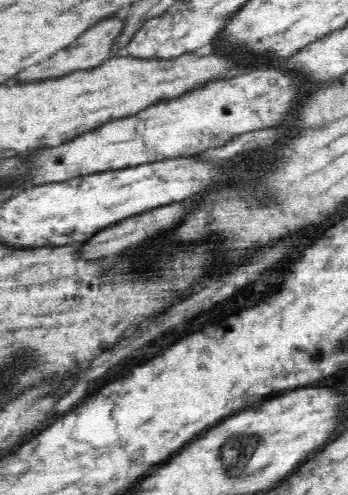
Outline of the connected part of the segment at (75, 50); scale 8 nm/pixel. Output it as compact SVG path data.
M105 18L99 24L95 24L93 28L89 28L89 32L81 34L69 48L63 48L61 52L57 52L55 56L51 56L49 60L43 60L41 64L35 64L31 68L25 68L23 72L17 74L19 80L41 80L41 78L55 78L69 74L76 70L87 70L95 68L103 64L113 54L113 42L121 36L123 32L124 18Z

